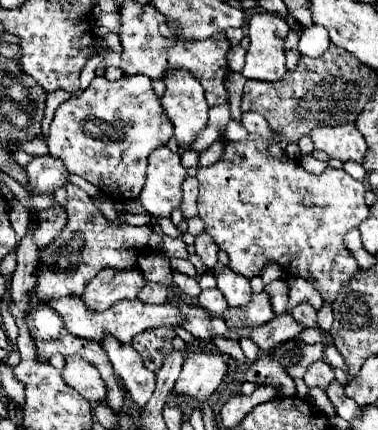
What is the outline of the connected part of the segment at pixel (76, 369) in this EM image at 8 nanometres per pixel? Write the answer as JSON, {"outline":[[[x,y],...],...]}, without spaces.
{"outline":[[[68,357],[66,367],[62,371],[64,381],[74,387],[86,401],[90,403],[104,403],[108,389],[102,381],[96,367],[92,367],[86,359],[80,357]]]}

